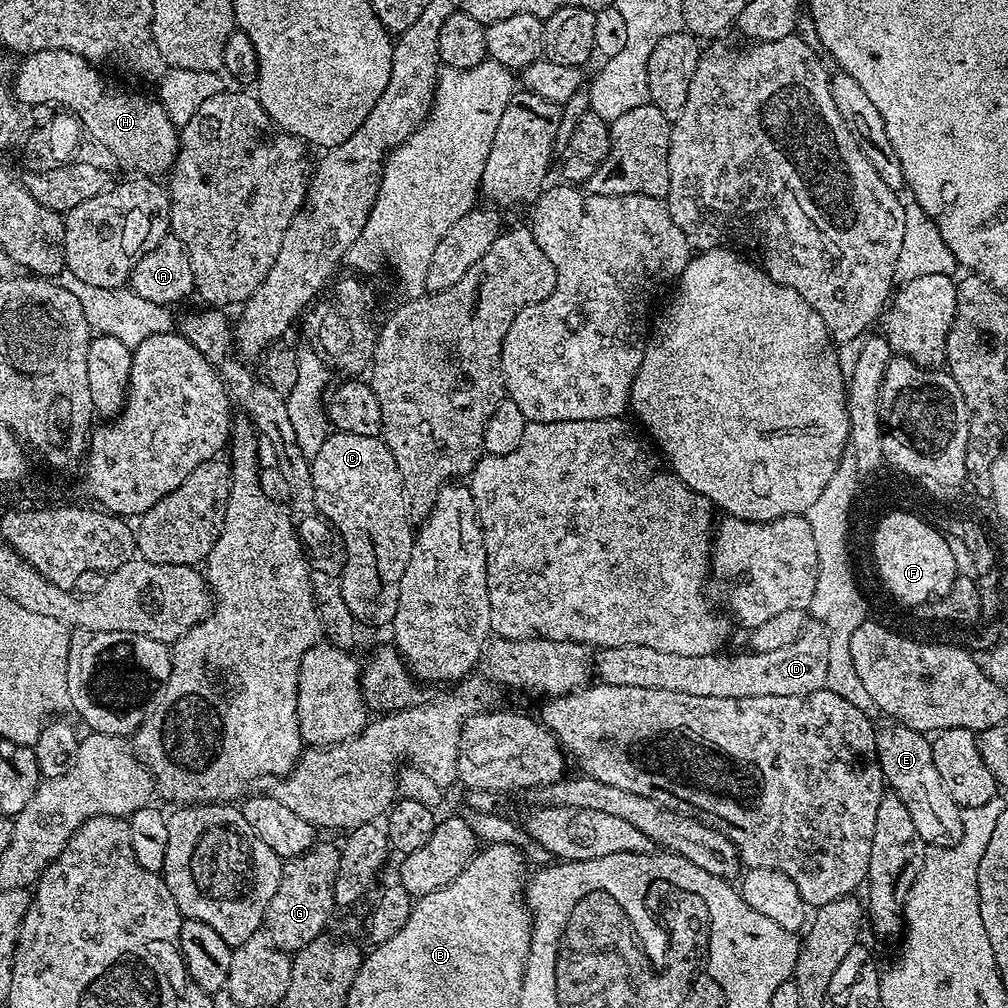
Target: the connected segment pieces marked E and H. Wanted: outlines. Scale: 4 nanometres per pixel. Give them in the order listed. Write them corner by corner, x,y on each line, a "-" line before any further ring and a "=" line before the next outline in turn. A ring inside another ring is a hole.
888,722
885,728
876,728
876,760
884,775
885,785
896,792
906,804
906,810
910,810
910,818
918,834
922,834
925,845
938,844
948,848
951,844
957,844
960,841
957,829
960,828
961,809
954,798
950,798
938,774
938,766
934,766
931,739
902,723
=
65,48
33,52
21,60
24,61
20,64
20,77
14,80
14,96
21,105
61,104
61,109
69,113
80,112
82,128
84,123
85,130
92,132
98,143
105,144
109,154
132,171
129,173
156,178
176,163
176,149
180,147
178,129
159,99
147,100
107,84
93,61

